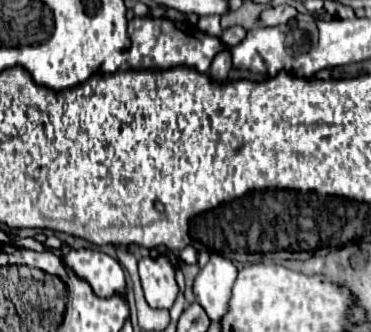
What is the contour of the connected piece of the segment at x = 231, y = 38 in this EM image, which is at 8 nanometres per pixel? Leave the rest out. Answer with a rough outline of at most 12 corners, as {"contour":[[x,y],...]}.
{"contour":[[230,27],[222,33],[222,41],[230,47],[238,45],[246,31]]}

